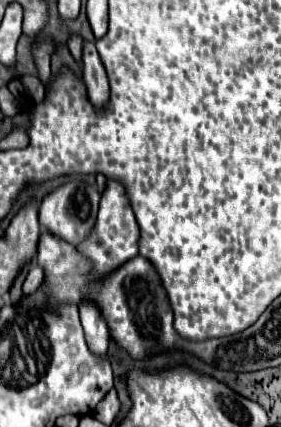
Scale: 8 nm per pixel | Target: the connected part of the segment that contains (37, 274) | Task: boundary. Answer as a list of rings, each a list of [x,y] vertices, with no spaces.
[[[33,265],[27,279],[25,279],[25,283],[23,283],[23,293],[25,291],[35,291],[41,285],[41,281],[43,281],[43,267]]]

